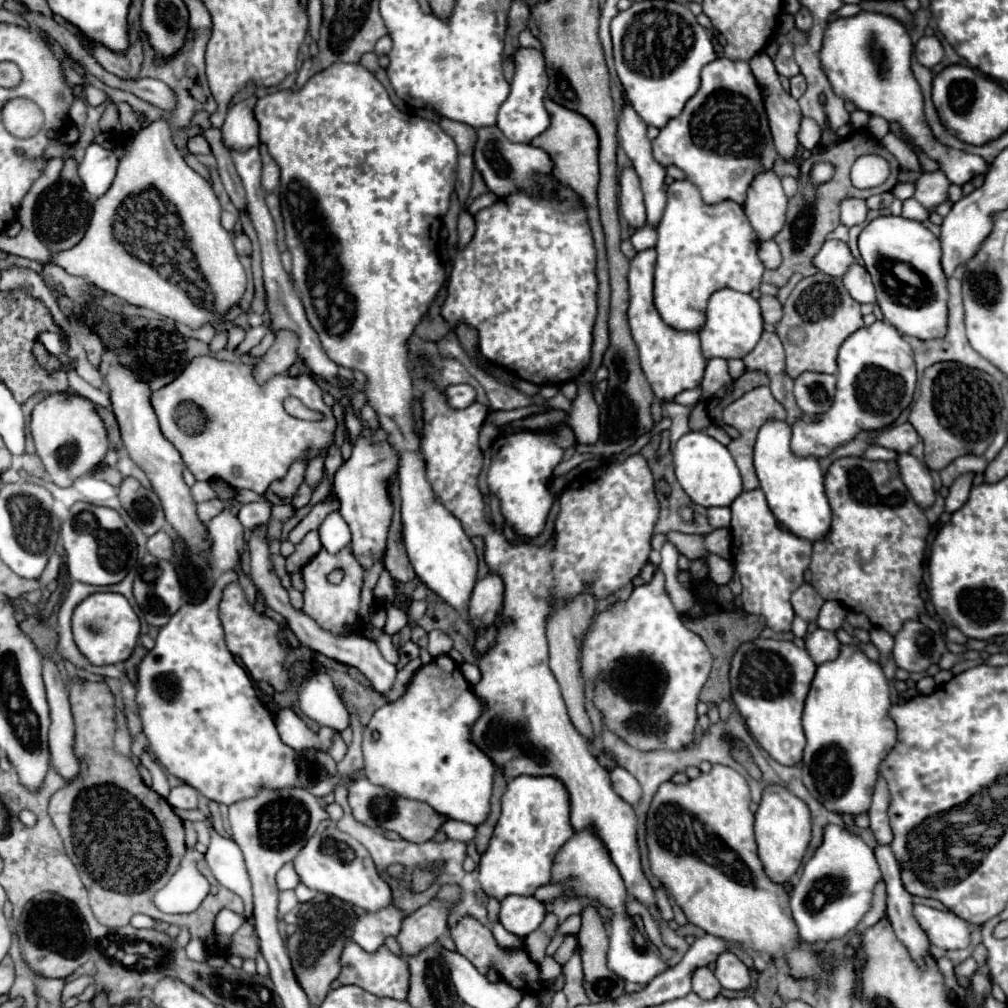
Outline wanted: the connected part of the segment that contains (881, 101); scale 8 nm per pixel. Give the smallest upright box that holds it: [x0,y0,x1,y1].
[820,11,988,185]

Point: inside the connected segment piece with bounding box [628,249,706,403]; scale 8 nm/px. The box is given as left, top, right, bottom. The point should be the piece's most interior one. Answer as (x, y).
(672, 360)

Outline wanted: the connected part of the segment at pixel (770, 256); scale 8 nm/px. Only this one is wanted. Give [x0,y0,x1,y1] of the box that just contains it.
[758,239,782,269]

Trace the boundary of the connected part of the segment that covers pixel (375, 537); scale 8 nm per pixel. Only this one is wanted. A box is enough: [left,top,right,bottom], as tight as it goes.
[334,405,396,571]

